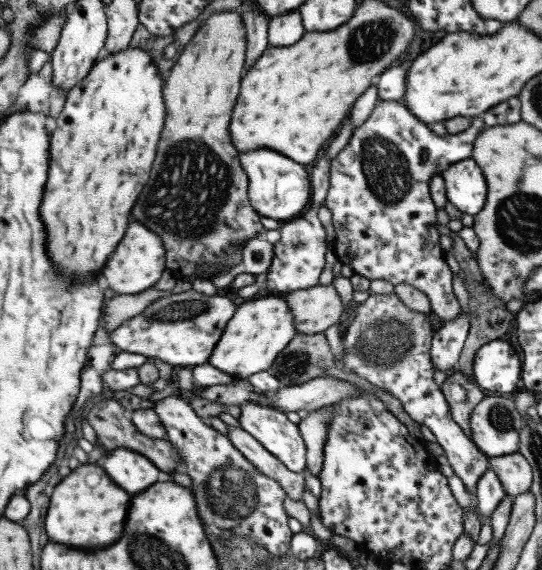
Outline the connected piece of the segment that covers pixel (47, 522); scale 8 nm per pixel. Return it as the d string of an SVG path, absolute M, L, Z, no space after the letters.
M95 463L81 465L55 485L43 517L43 529L53 543L101 547L111 545L115 539L121 537L129 495L123 489L115 487L115 483L103 471L104 469Z

